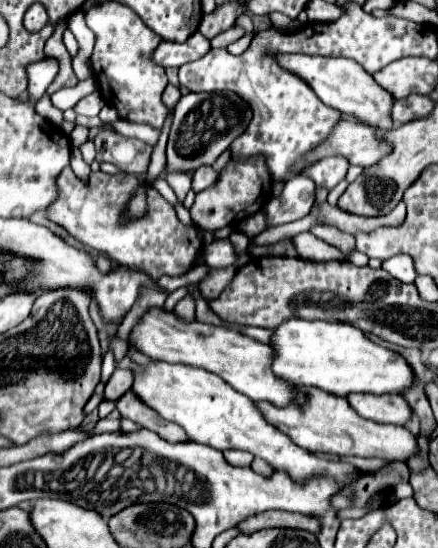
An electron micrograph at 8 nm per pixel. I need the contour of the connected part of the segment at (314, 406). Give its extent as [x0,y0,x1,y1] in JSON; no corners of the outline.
[257,387,419,463]

